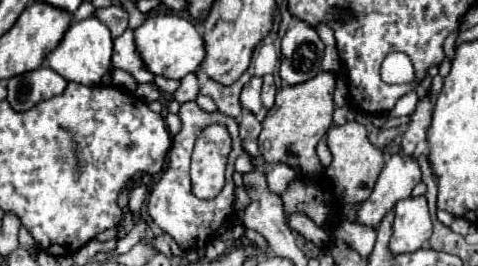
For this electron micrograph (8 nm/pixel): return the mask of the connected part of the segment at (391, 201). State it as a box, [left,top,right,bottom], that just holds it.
[357,152,421,226]

